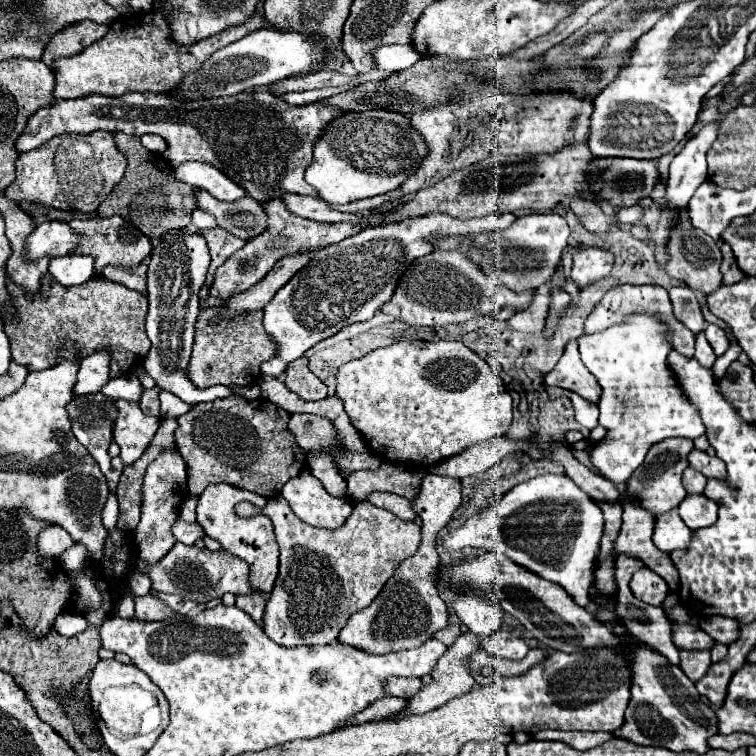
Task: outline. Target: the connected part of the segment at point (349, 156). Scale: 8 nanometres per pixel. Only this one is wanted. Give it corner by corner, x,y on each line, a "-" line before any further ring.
387,110
345,112
335,120
331,120
331,124
325,126
319,140
313,144
313,162
305,170
305,180
317,190
317,196
327,204
347,204
395,190
419,166
425,154
427,154
427,146
423,138
417,134
417,130
411,128
409,120
403,114
387,112

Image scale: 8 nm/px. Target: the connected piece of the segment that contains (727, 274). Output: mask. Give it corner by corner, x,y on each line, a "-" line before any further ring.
723,244
721,246
721,252
723,252
723,262
721,262
721,274
723,274
723,284
725,286
731,286
735,282
739,282
745,274
739,270
737,266
737,260
729,248
729,244

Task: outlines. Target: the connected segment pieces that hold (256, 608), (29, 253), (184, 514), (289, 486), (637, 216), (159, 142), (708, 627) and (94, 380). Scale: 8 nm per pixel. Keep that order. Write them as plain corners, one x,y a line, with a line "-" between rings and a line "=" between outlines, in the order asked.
253,592
249,596
237,596
237,606
245,610
257,624
263,624
263,612
265,612
265,598
259,592
=
43,222
27,236
25,256
29,262
43,256
57,258
69,254
77,246
79,238
75,230
65,222
=
192,494
183,502
181,506
180,518
188,523
196,522
196,506
198,498
=
305,472
291,478
283,486
281,496
287,500
297,518
315,528
335,530
343,526
353,512
353,500
329,496
323,484
313,474
=
639,204
629,206
629,208
621,208
621,210
617,212
617,222
623,224
623,226
635,224
635,222
639,222
639,220
643,218
643,214
645,214
645,208
639,206
=
144,134
141,136
141,143
147,150
157,152
157,154
161,154
161,152
165,150
165,142
163,142
163,138
155,134
=
711,616
711,618
701,618
699,628
705,630
715,642
723,642
729,646
733,640
737,640
741,624
725,616
=
101,350
83,358
77,374
77,384
73,386
73,394
83,396
83,394
99,392
101,386
105,386
111,380
109,360
111,360
109,350

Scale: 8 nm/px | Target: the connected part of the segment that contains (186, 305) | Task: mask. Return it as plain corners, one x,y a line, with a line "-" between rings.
167,230
151,252
149,272
147,272
147,298
149,298
147,336
151,340
151,350
143,360
143,366
161,390
179,396
187,404
199,404
231,396
231,390
227,386
201,390
195,384
191,384
187,376
187,366
193,346
193,326
201,312
199,290
205,284
207,268
209,268
209,246
205,244
205,238
201,234
185,230

